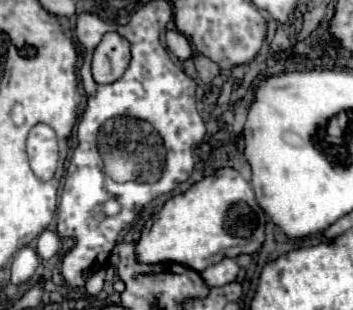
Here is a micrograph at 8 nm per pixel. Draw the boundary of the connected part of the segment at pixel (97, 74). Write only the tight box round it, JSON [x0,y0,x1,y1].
[92,33,130,83]

